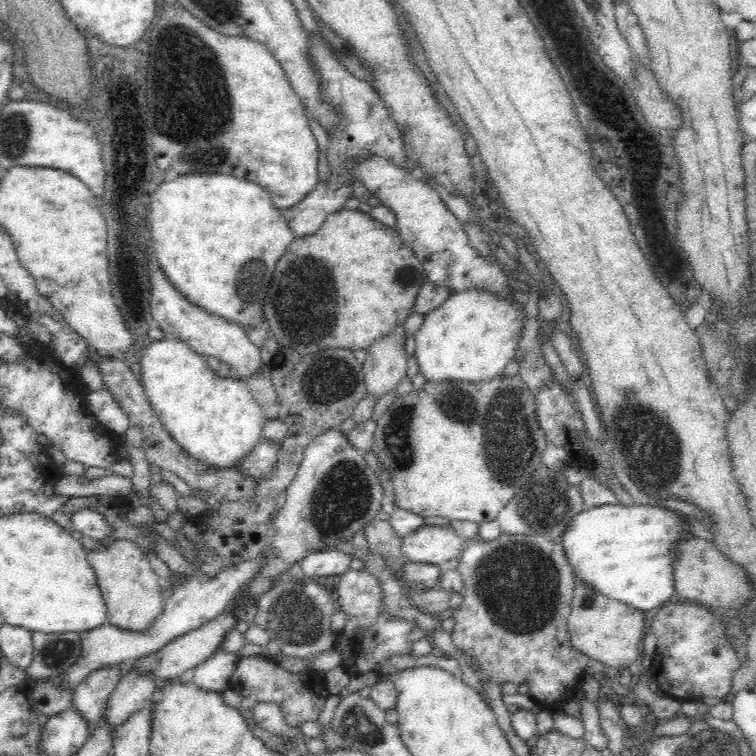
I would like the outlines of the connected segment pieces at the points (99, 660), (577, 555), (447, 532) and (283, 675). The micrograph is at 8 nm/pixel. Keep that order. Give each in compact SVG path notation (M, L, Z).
M261 556L251 563L242 563L227 568L216 576L200 577L198 575L192 577L189 583L179 586L179 589L172 593L172 596L163 605L160 614L156 614L156 618L146 627L142 627L141 630L118 627L106 622L94 629L78 633L81 641L81 654L78 661L65 671L63 678L70 685L76 687L78 682L82 682L83 678L98 668L116 665L125 659L140 660L142 657L159 652L177 637L212 621L212 618L215 618L220 610L224 610L226 604L232 600L236 590L240 586L244 586L244 582L248 582L248 578L252 578L260 560Z
M618 502L574 516L562 545L575 574L582 575L604 594L647 611L676 597L675 572L683 546L697 538L692 522L678 512L649 503Z
M424 525L416 532L403 537L404 554L411 562L446 565L447 561L457 559L463 551L464 536L451 526Z
M265 652L257 656L246 656L246 658L240 659L231 676L229 689L238 692L242 697L240 712L247 719L251 731L256 735L262 734L253 717L253 709L258 702L278 703L283 708L286 720L290 724L301 725L309 720L314 720L318 710L322 709L325 701L331 696L324 675L320 675L320 672L316 672L314 669L305 672L287 672Z

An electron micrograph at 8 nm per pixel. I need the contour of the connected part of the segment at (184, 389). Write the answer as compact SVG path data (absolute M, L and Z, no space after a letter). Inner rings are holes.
M166 336L142 351L140 364L143 391L163 428L180 445L181 452L196 464L196 468L208 469L208 472L222 473L242 466L245 458L261 441L265 424L260 404L247 383L232 376L219 376L208 370L202 356L179 338Z

